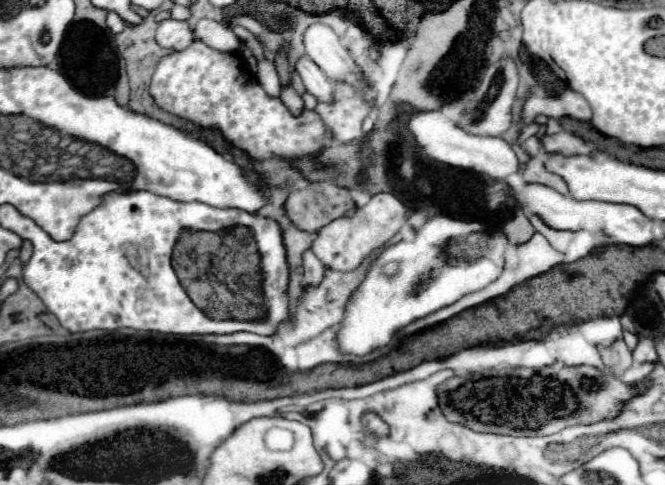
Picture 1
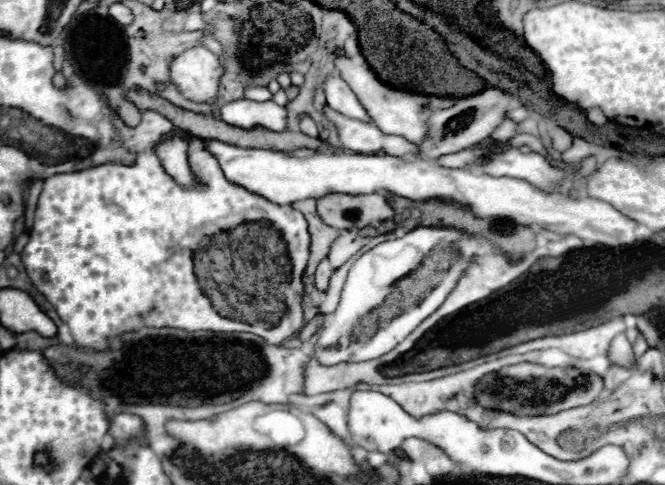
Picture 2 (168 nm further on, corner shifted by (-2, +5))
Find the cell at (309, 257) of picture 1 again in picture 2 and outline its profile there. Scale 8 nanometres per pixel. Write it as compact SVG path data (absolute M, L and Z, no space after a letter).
M324 259L324 261L318 265L318 269L316 269L316 287L318 287L320 291L326 291L326 289L328 289L328 281L330 281L332 273L334 273L334 269L332 269L330 263Z

